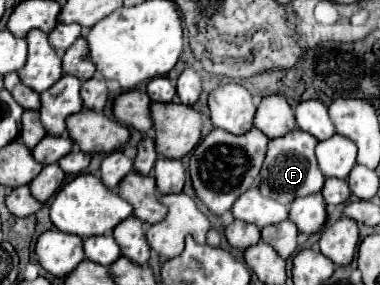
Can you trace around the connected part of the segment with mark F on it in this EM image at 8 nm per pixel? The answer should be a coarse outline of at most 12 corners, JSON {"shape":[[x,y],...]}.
{"shape":[[304,130],[270,140],[262,194],[288,206],[326,178]]}

